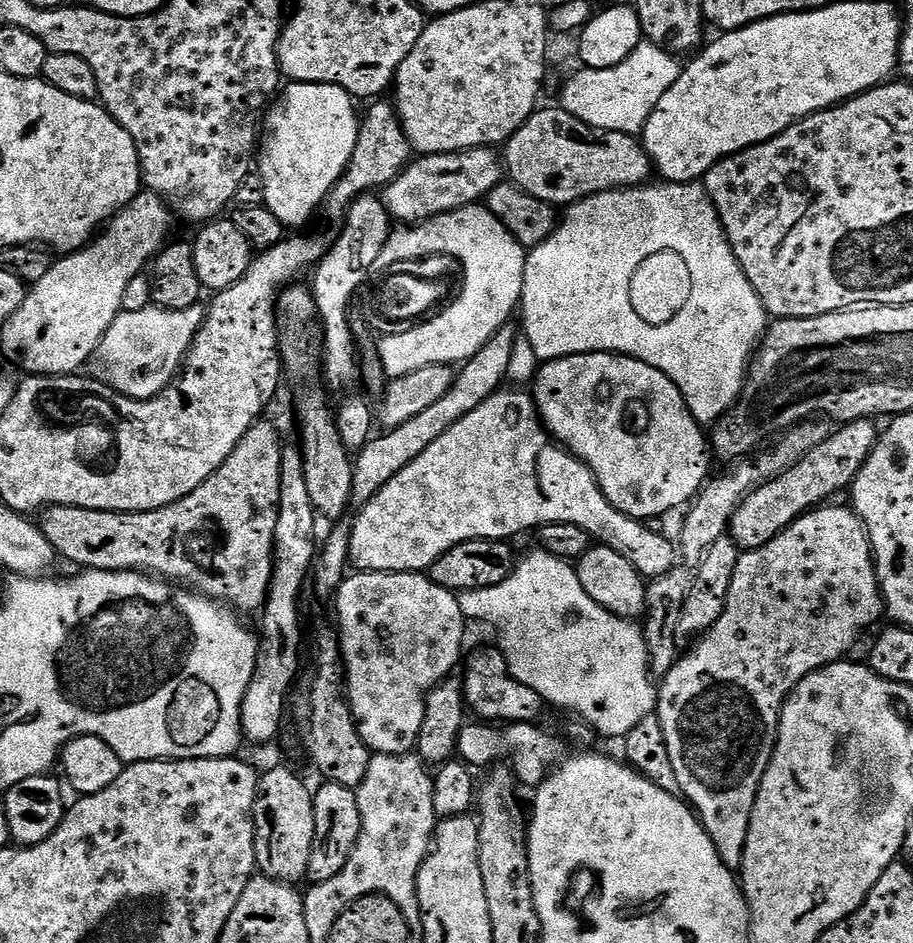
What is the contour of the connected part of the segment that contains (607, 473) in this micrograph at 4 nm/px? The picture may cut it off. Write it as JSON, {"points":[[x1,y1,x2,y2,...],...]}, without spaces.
{"points":[[587,352,577,356,563,356,557,360,543,361,539,367,540,373,536,376,536,385,531,385,530,391,533,400,536,401,536,410,540,413,541,424,557,444,567,448,573,456,577,456,584,462,584,465,594,474,602,494,606,494,606,498,614,507,622,510,622,514,632,516,635,520,652,522,655,516,664,516,667,512,674,511,675,508,683,509,704,487,710,476,710,471,708,472,709,437,706,435,705,429,690,414,678,386,674,386,674,382,670,382,670,378,666,378,666,374,662,374,662,370,654,370,654,366,650,366,646,362,635,360,629,356,618,356,614,352]]}

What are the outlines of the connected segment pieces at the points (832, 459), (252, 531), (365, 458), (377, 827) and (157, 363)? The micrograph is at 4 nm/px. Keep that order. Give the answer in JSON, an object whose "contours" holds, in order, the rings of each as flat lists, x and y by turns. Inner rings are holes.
{"contours":[[[850,420,841,423,822,446,814,446,798,466,790,466,784,474,754,489,734,510,728,532,737,548,747,550,766,546,782,530,786,530,805,512,836,498,840,491,851,489,862,466,870,458,878,439,877,421]],[[268,418,257,420,256,425,238,442,238,446,234,450,234,454,230,454,230,458,226,458,226,462,222,462,222,466,214,474,210,474,210,478,206,478,206,482,202,482,202,486,198,486,198,490,194,490,190,494,186,494,186,498,182,498,178,502,174,502,165,508,158,510,150,510,149,512,111,512,110,510,86,510,78,506,62,506,61,504,53,504,50,508,45,508,39,513,38,527,40,533,46,538,46,542,50,542,50,546,55,550,57,557,69,560,75,567,80,570,106,570,107,572,142,572,151,574,157,578,163,578,169,582,175,582,180,586,187,586,191,591,208,597,210,600,217,601,237,613,256,612,259,613,264,606,264,600,268,597,268,587,272,581,272,565,274,563,274,553,276,551,276,539,274,538,274,530,278,526,278,494,280,493,280,453,282,451,282,439,276,433,274,425,268,421]],[[511,323,504,324,488,339,486,346,478,350,478,354,459,365,456,381,450,386,450,390,446,390,443,398,438,398,438,402,434,402,434,406,429,406,422,410,422,414,410,418,410,422,402,422,402,426,381,431,381,436,373,435,368,444,360,452,355,453,352,466,353,505,362,506,370,502,370,498,374,498,374,494,378,494,378,490,386,486,386,482,390,482,394,474,398,474,398,470,410,466,410,462,414,462,414,458,418,458,418,454,422,454,422,450,430,446,430,442,442,438,442,434,446,434,446,430,450,430,454,422,466,418,470,410,478,410,478,406,482,406,486,398,501,391,505,383,503,380,507,378,508,371,512,368,512,359,516,356,518,332,512,327]],[[376,754,376,755,373,755,372,761,370,762,370,770,366,774,366,778,364,779,363,782,361,782,360,785,358,785,358,787,355,788,356,789,356,797,358,798,358,814,360,814,362,816,362,826,360,827,360,833,358,834,358,842,356,843,356,845,354,846,354,850,350,854,350,862,346,862,346,866,343,868,343,870,341,870,339,878,337,878,335,880,327,880,327,882,325,882,325,884,321,884,319,886,309,887,309,889,310,889,309,892,305,891,303,893,305,905,312,907,312,904,313,904,313,906,316,908,332,908,336,904,336,895,338,895,339,892,340,892,340,900,342,902,341,905,347,906,350,904,360,904,361,902,367,901,369,899,370,892,371,892,372,896,386,896,386,898,390,898,390,896,392,896,392,898,394,898,394,902,398,902,398,904,400,904,400,906,402,906,402,908,404,908,404,912,406,912,406,918,410,918,410,922,414,922,414,924,420,924,420,907,418,906,418,890,416,889,416,879,418,878,418,870,422,866,422,862,428,856,429,848,432,847,432,836,434,833,436,833,436,826,438,823,438,817,437,817,436,811,434,810,434,794,432,793,433,779,434,779,434,776,433,776,433,773,430,771,429,765,425,764,424,761,420,759,419,755,416,755,416,754,405,754,402,756,399,756,398,754],[356,880,372,880,372,889,370,890,370,892,367,892,367,890,364,888,360,888,360,884]],[[149,306,142,310,137,310,133,313,121,311,120,315,114,318,114,322,106,330,106,334,100,339,100,347,98,349,98,360,100,356,100,372,99,375,102,377,105,384,111,386,115,392,121,396,128,396,131,400,149,400,154,398,158,393,165,388,167,384,171,384,176,373,180,371,180,365,183,361,185,351,192,345,192,340,196,336,196,332,200,329,200,324,204,321,205,309,197,306,195,308,187,308,186,310,166,310,165,308,157,308,155,306]]]}

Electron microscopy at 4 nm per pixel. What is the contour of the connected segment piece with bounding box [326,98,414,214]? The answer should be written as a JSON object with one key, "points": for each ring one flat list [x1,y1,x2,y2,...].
{"points":[[380,98,368,108,368,113,363,113,360,121,358,143,354,146,354,154,348,163,348,169,334,187,326,201,326,208,332,212,347,213,354,200,360,196,375,193,388,187,391,180,397,180,401,172,408,167,414,153,410,142,404,133,400,115,396,112,395,103]]}

